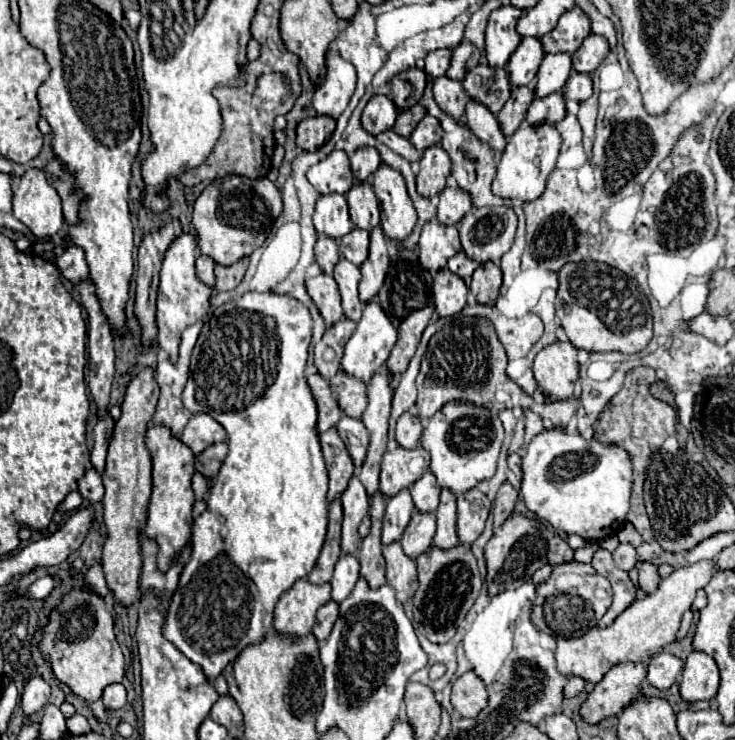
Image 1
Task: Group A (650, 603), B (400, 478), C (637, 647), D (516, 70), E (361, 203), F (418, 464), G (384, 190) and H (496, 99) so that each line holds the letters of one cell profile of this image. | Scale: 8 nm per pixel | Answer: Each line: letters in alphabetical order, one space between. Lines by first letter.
A C
B F
D
E
G
H

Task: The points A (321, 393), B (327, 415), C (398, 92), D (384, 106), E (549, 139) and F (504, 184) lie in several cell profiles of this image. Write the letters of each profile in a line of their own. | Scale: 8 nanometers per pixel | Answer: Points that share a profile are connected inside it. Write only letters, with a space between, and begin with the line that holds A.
A B
C
D
E F

